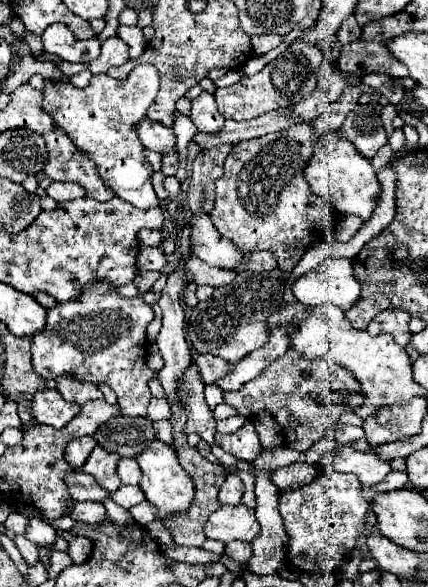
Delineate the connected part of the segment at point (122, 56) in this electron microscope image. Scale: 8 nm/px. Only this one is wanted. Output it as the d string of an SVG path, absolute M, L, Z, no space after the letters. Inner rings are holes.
M117 36L113 38L107 38L103 44L101 44L101 54L99 58L95 58L89 66L89 70L93 74L103 74L107 72L109 68L113 66L121 66L129 60L129 52L127 52L127 44L123 40L119 40Z

